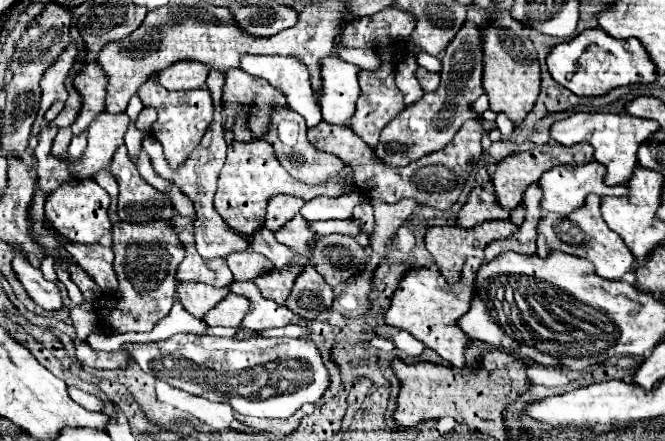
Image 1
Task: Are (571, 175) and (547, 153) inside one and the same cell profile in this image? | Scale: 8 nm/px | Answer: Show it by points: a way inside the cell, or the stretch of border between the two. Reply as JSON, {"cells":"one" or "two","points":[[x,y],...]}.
{"cells":"two","points":[[537,183],[538,180],[541,178],[541,175],[546,170],[552,168],[552,166],[564,164],[582,165],[591,162],[593,159]]}

